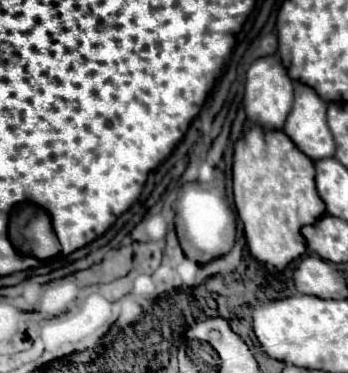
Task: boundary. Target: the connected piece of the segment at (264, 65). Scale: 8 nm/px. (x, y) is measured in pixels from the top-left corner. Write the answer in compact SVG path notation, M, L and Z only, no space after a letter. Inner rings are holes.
M269 55L257 59L247 71L243 97L247 119L265 129L281 129L285 123L285 115L291 111L291 103L293 103L293 79L285 71L285 65L279 61L279 57Z

